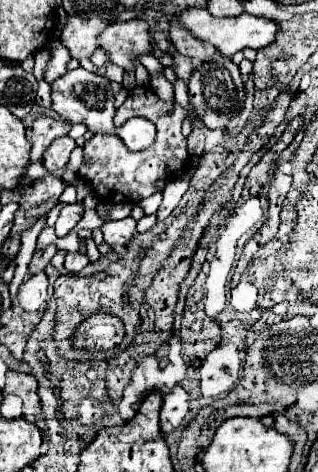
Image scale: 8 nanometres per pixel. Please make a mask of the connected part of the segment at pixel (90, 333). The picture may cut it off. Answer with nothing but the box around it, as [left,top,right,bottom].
[73,314,125,352]

